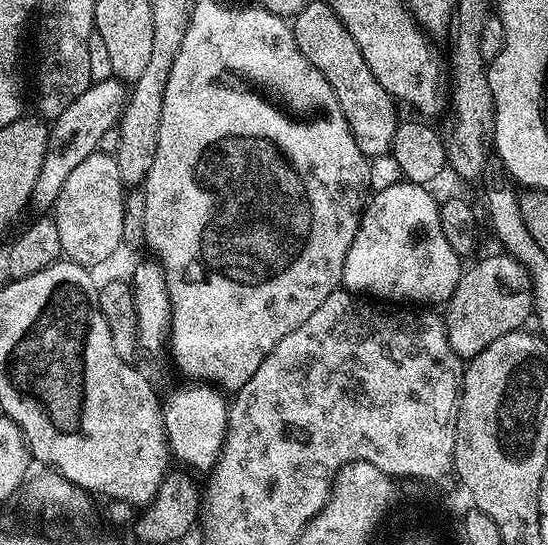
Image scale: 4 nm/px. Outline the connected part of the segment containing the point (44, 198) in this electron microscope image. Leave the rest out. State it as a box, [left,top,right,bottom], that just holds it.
[32,78,128,210]

